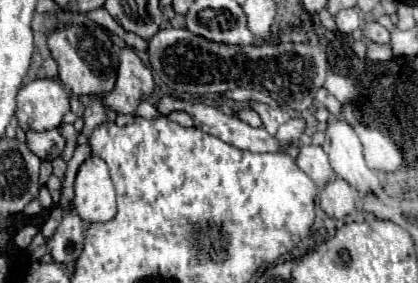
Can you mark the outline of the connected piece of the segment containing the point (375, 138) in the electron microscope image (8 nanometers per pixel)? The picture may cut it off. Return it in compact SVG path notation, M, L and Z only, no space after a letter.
M364 124L354 126L362 146L364 146L364 158L366 164L372 170L378 172L396 172L402 168L402 152L398 150L398 146L394 146L392 138L384 136L378 130L370 130Z

